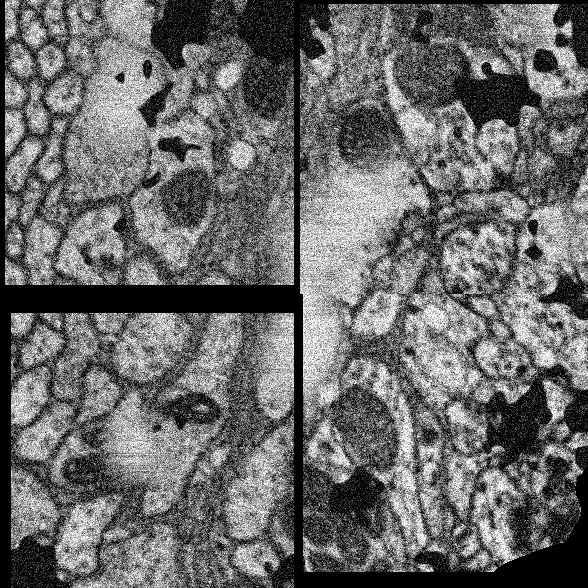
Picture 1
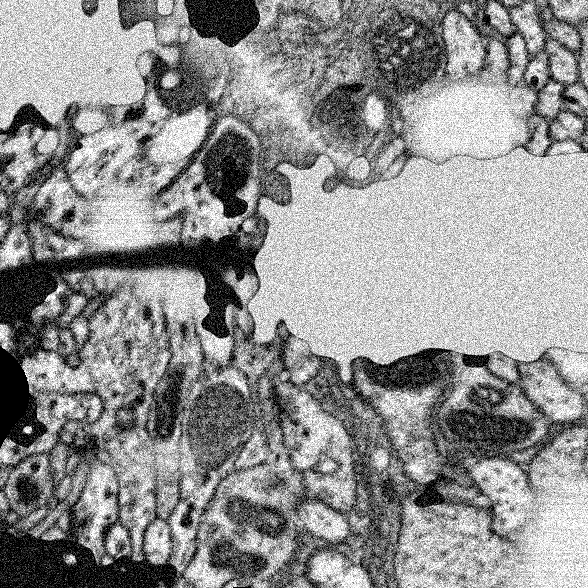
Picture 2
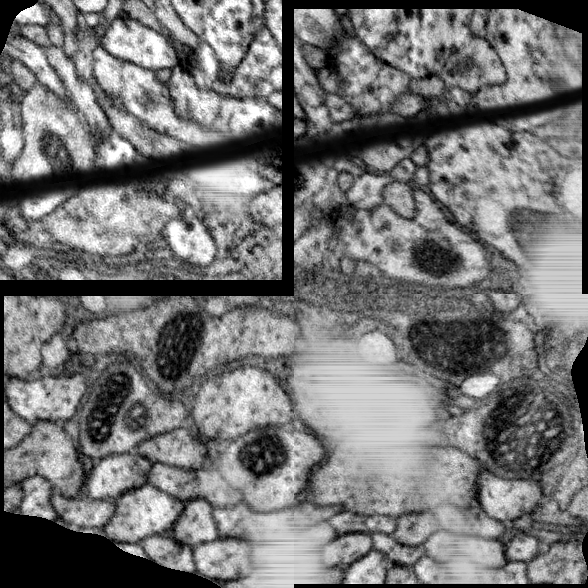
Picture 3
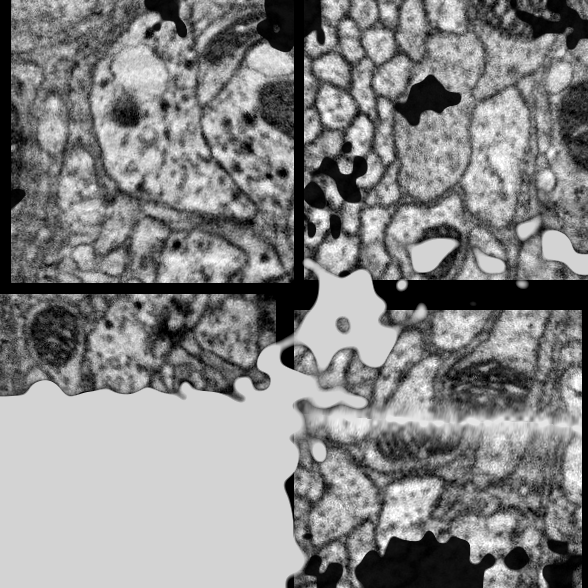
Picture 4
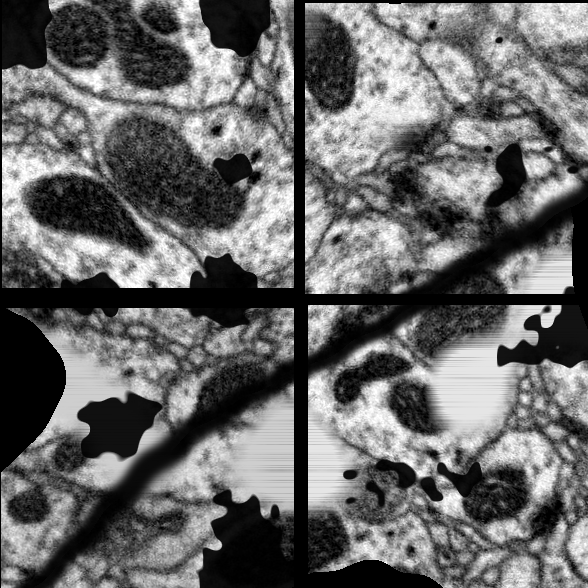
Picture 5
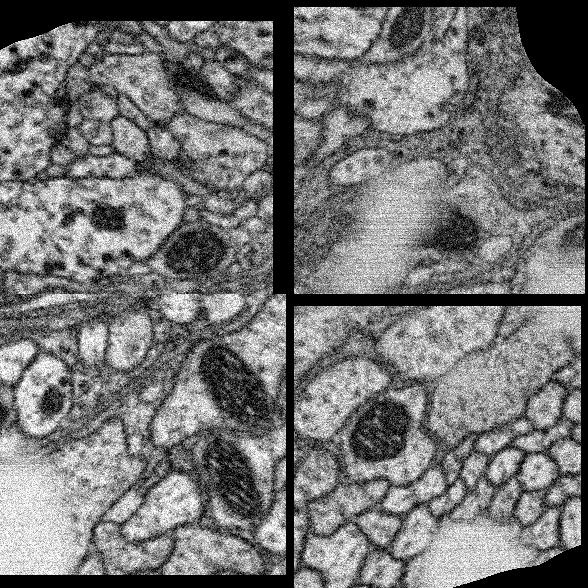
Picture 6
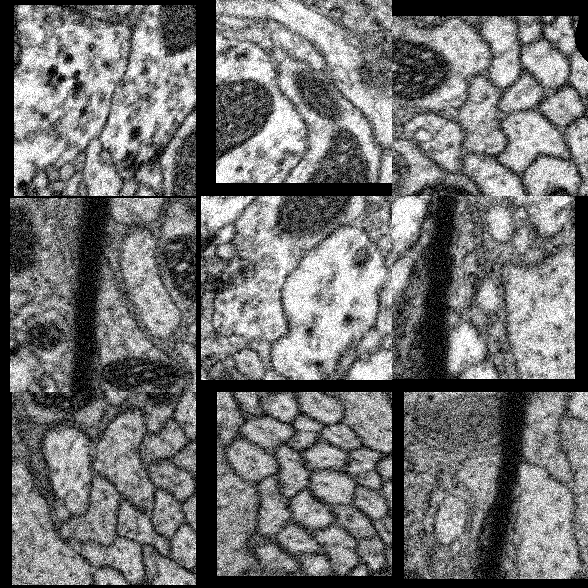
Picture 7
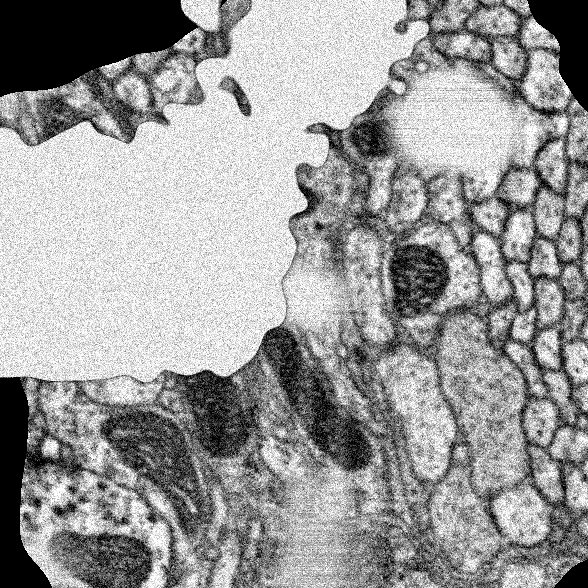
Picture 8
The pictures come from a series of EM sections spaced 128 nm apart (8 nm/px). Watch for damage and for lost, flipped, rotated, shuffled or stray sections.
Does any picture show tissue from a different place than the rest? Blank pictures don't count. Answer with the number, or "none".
5

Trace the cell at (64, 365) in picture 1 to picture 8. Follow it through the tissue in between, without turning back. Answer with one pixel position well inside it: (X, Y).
(445, 203)

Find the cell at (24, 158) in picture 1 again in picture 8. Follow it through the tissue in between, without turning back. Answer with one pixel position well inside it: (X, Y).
(547, 347)

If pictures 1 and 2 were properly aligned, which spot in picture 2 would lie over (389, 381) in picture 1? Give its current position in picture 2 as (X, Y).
(193, 376)

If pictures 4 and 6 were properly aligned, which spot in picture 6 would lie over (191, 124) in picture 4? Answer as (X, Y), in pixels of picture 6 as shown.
(372, 58)

